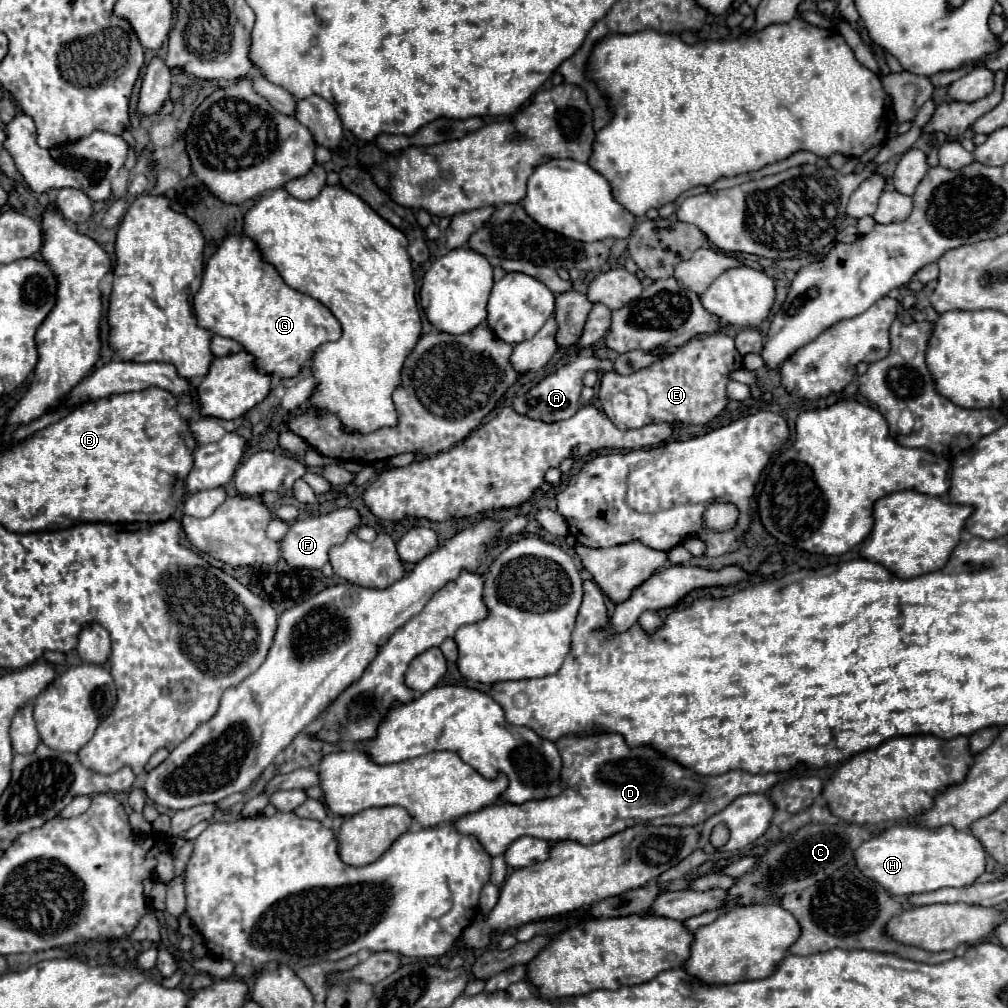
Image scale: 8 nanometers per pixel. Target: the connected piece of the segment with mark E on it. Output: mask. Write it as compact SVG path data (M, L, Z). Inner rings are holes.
M726 333L706 335L706 337L694 337L686 345L678 347L672 355L668 355L662 361L652 363L646 369L640 369L632 375L618 375L616 371L604 373L600 381L600 409L608 415L608 419L618 429L640 429L648 423L686 423L686 425L702 425L712 421L728 403L726 399L726 385L728 385L728 373L732 369L742 367L742 357L738 355L734 347L734 339Z

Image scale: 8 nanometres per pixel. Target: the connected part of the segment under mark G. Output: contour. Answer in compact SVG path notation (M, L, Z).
M226 235L216 253L208 259L204 267L204 277L198 293L194 295L194 311L198 317L198 325L238 341L248 353L256 357L256 365L260 371L270 373L272 377L294 377L302 363L312 357L318 345L340 339L340 323L330 313L328 307L324 307L320 301L312 299L310 295L304 295L284 283L278 269L264 261L262 251L258 249L256 241L248 235Z

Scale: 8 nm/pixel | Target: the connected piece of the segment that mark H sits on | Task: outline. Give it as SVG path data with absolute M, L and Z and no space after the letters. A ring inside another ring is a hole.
M896 823L858 847L856 865L866 877L886 887L890 895L914 895L942 887L970 887L986 869L986 851L970 831L958 831L950 825L924 829Z

